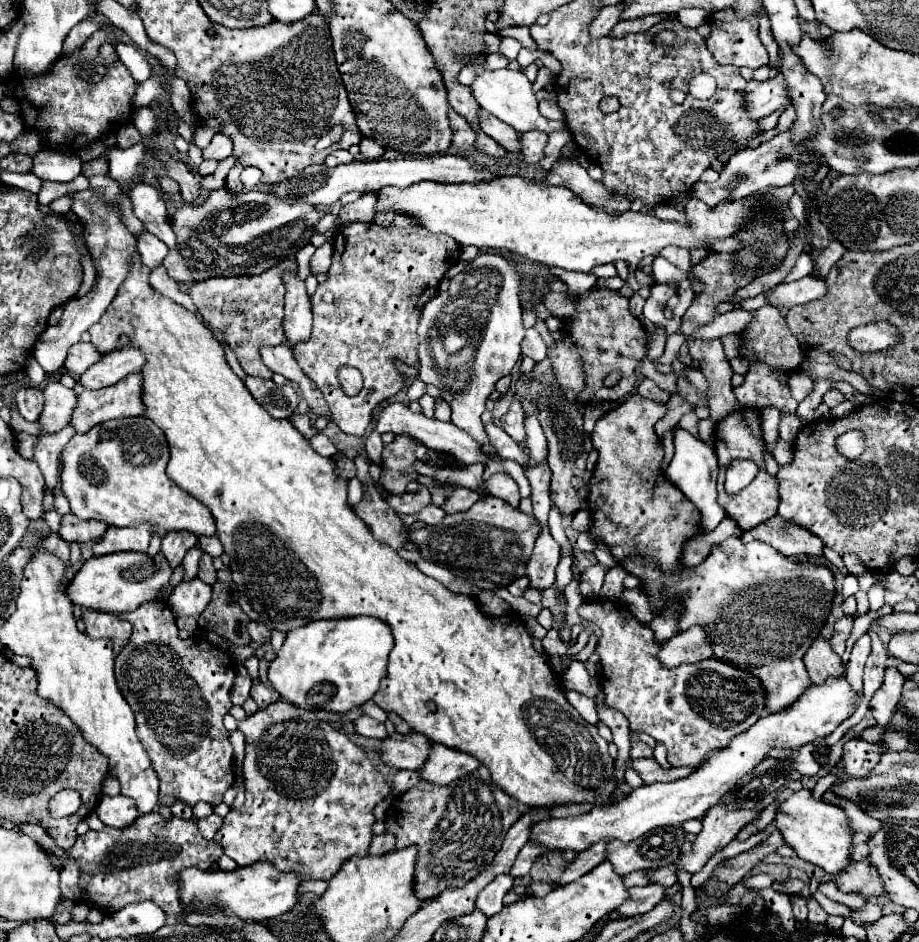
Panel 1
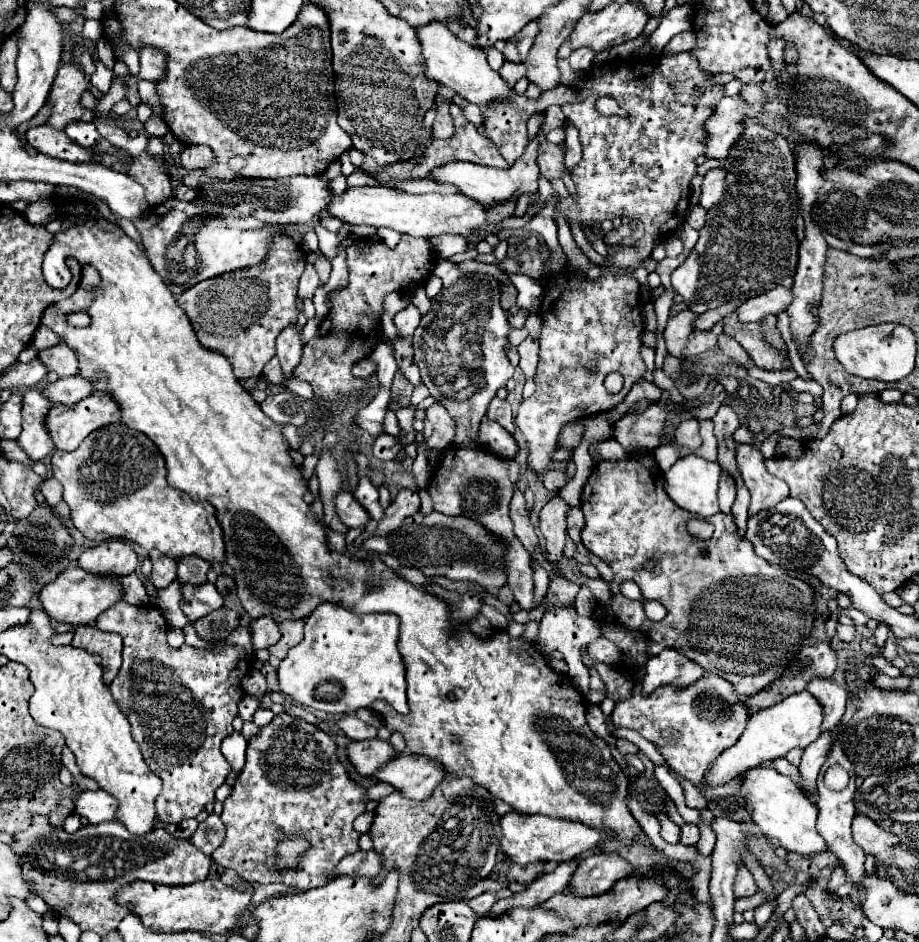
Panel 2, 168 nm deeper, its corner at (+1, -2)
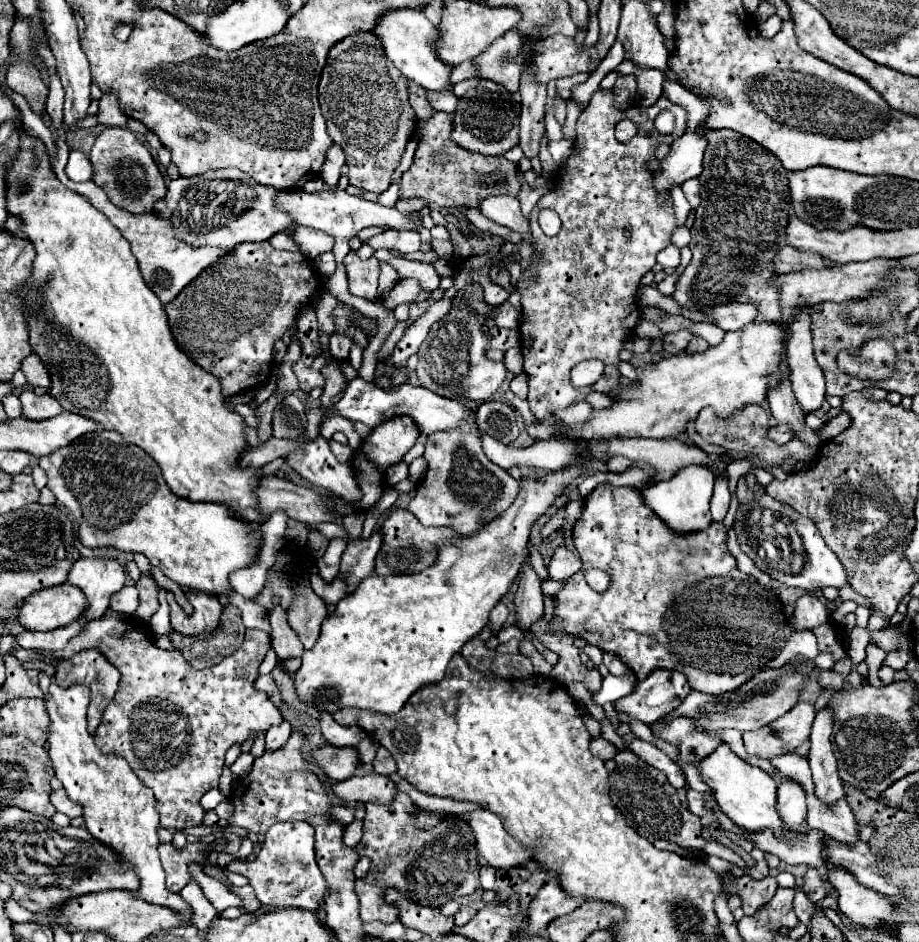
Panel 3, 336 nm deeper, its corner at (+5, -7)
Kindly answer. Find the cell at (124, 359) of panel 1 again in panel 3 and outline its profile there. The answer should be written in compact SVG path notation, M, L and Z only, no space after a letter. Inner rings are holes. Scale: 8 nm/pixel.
M25 390L21 396L21 406L23 406L23 418L33 418L33 420L45 420L45 418L53 418L57 414L63 412L61 404L51 396L51 394L43 394L37 396L35 392Z

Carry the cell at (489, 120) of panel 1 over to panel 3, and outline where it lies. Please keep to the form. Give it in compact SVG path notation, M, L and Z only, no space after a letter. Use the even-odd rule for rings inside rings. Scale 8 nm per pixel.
M429 90L429 104L435 108L435 110L441 110L441 112L447 112L447 114L453 114L455 108L457 108L457 98L453 96L453 92L447 92L447 90L439 90L439 92L433 92Z

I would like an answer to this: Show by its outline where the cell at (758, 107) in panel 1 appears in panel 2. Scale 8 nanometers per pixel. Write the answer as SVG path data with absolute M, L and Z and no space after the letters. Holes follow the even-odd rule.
M741 95L735 97L723 97L719 105L715 107L711 119L707 121L709 129L709 145L707 145L707 157L709 159L725 159L729 155L729 149L741 137L741 125L747 117L749 105L745 105Z

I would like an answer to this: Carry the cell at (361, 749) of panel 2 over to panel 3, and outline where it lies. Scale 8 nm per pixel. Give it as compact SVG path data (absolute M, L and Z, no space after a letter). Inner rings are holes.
M321 746L313 750L313 758L323 774L331 780L347 780L355 774L359 766L359 756L353 748L337 748L337 746Z

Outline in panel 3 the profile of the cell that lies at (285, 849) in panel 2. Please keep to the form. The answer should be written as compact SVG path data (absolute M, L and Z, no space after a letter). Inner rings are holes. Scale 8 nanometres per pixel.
M307 822L273 824L267 830L265 840L261 844L261 852L255 856L255 860L243 862L241 865L234 865L234 862L231 862L227 865L227 869L245 876L249 884L253 886L261 904L267 908L299 908L301 906L301 908L315 910L323 904L327 886L315 862L315 852L311 852L313 836L315 836L315 830Z

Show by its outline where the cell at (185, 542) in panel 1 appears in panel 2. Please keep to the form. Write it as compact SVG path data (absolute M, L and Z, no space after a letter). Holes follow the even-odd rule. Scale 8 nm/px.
M157 549L149 551L149 559L153 563L153 573L151 573L151 583L157 589L165 589L175 577L177 577L177 559L161 555Z

